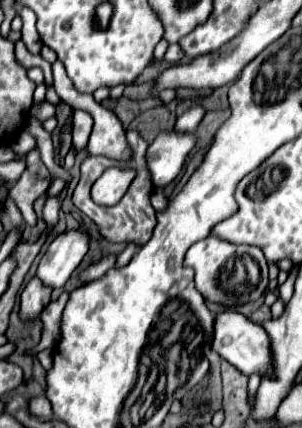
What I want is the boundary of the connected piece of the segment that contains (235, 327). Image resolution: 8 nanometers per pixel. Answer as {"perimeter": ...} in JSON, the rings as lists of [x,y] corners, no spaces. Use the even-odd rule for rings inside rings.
{"perimeter":[[[228,311],[228,313],[220,313],[216,315],[216,323],[214,323],[214,343],[212,343],[214,351],[224,357],[228,363],[232,363],[238,371],[242,371],[244,375],[260,375],[260,377],[268,377],[268,379],[276,379],[276,373],[272,371],[272,351],[270,351],[270,339],[268,333],[264,331],[264,327],[252,323],[250,319],[246,319],[240,313]]]}

